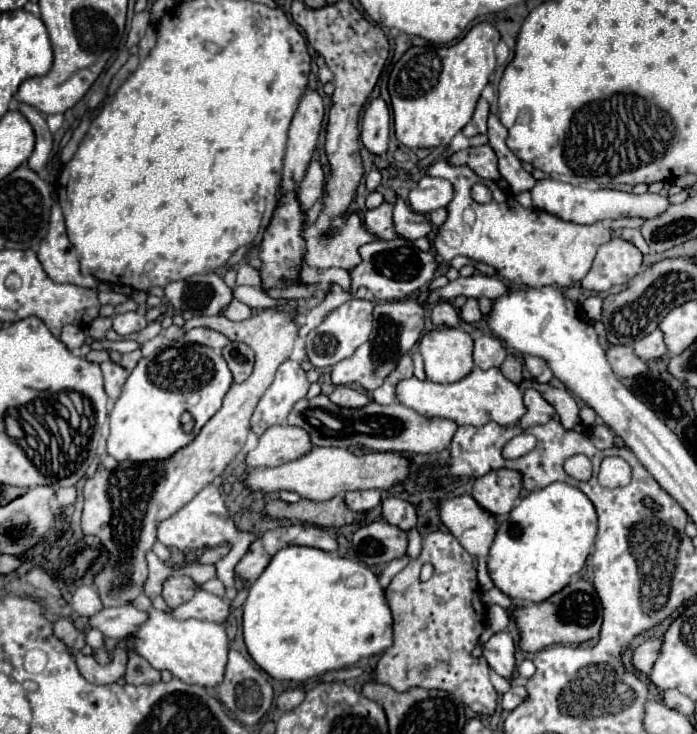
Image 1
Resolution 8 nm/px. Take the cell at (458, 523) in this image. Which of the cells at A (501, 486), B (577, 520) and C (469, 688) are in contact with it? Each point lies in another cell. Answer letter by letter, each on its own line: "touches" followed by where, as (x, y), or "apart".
A: touches (483, 508)
B: touches (488, 555)
C: touches (469, 553)

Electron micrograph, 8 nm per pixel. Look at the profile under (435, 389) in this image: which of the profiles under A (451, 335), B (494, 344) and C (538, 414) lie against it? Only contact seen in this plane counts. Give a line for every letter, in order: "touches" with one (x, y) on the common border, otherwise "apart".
A: touches (453, 380)
B: touches (486, 369)
C: touches (525, 407)

